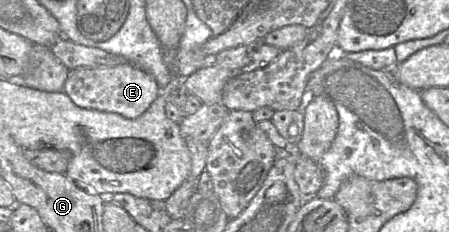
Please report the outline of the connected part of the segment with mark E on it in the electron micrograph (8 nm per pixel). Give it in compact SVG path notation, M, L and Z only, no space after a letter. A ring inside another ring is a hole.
M130 63L69 70L62 91L78 107L116 113L127 119L141 116L159 95L153 77Z

